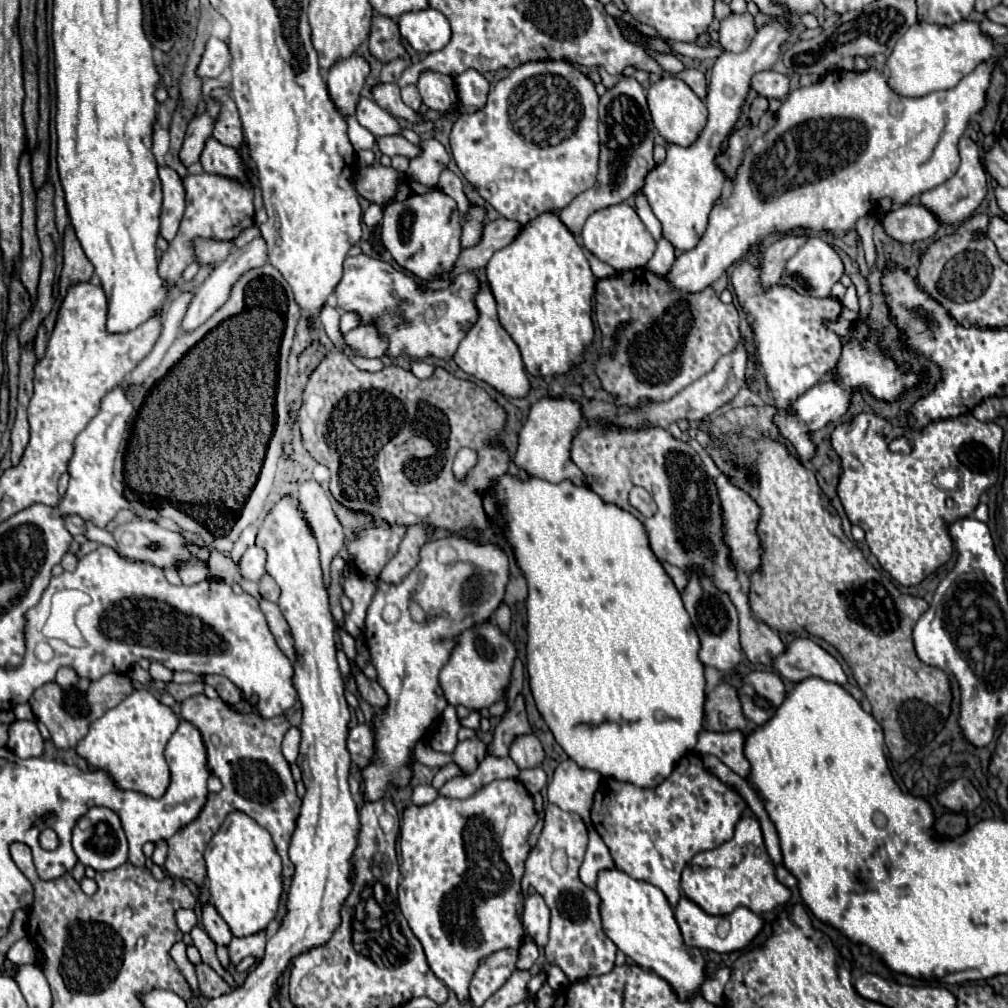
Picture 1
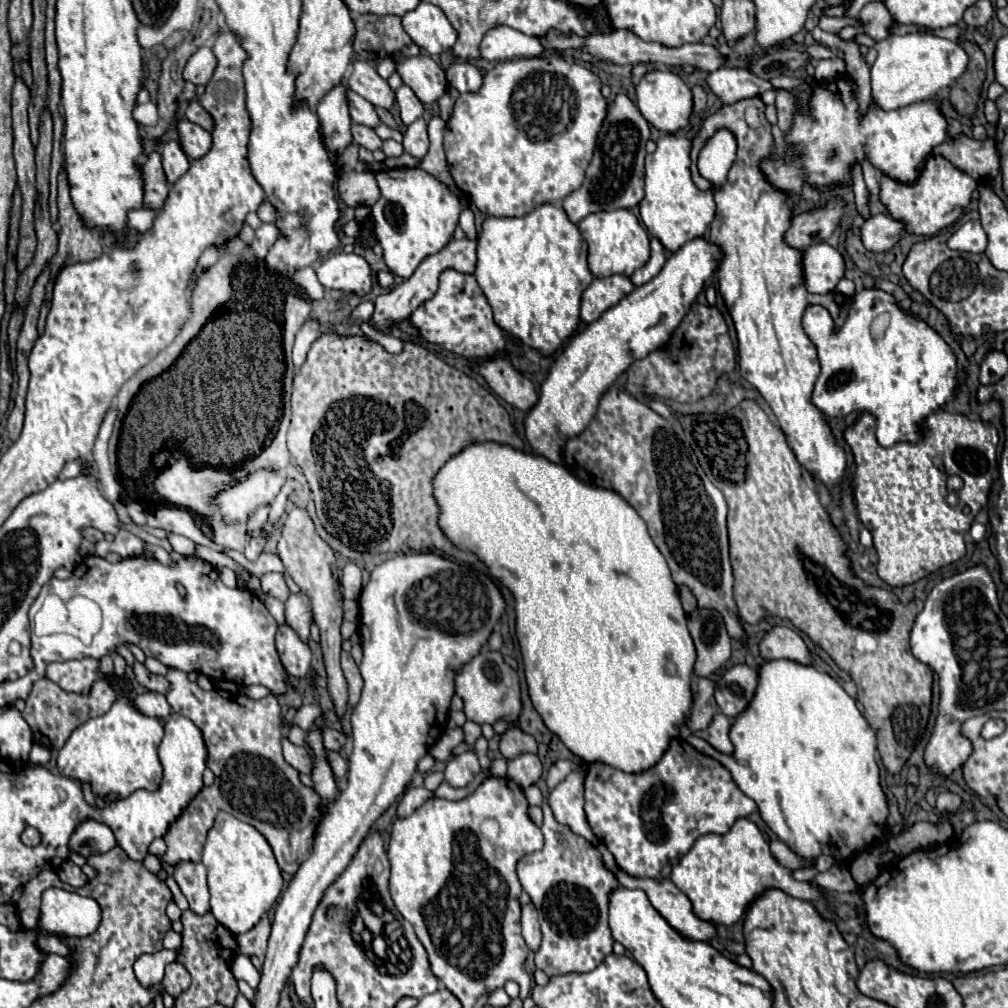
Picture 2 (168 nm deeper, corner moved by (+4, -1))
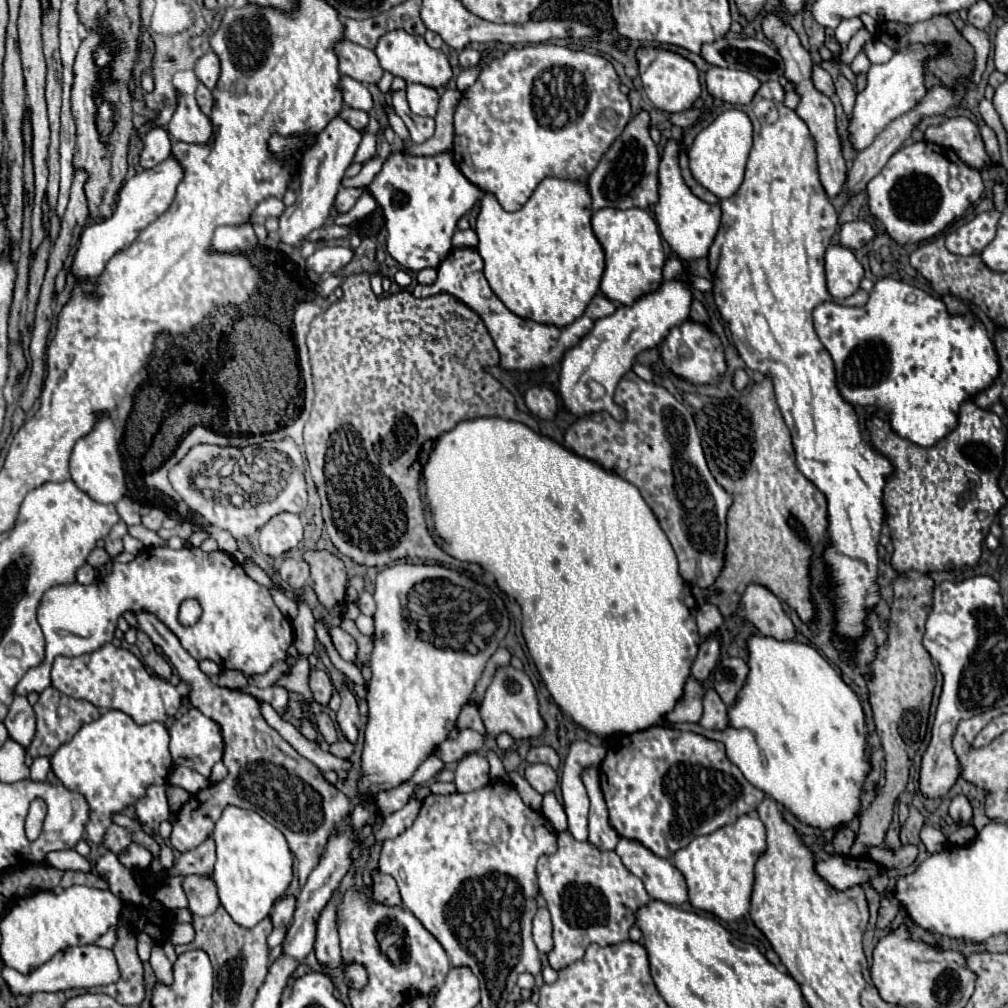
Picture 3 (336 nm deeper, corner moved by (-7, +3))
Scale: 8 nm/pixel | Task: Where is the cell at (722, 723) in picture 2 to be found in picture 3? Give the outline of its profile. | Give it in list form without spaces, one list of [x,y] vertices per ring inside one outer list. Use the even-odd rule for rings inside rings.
[[[707,688],[707,694],[703,698],[703,718],[701,726],[709,730],[725,730],[731,726],[729,722],[729,706],[719,698],[719,694],[713,688]]]

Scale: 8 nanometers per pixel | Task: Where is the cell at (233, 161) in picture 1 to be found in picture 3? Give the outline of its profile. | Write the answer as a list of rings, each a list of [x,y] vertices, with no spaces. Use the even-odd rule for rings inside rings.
[[[179,94],[177,102],[179,106],[169,122],[169,134],[173,134],[181,142],[207,144],[213,134],[213,126],[211,120],[199,110],[195,96]]]

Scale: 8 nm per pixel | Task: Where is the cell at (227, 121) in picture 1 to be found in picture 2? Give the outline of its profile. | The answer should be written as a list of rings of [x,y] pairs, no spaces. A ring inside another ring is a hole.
[[[196,98],[188,104],[188,108],[186,108],[186,118],[188,118],[190,122],[202,126],[204,130],[212,130],[212,118],[210,118],[210,114],[198,104]]]

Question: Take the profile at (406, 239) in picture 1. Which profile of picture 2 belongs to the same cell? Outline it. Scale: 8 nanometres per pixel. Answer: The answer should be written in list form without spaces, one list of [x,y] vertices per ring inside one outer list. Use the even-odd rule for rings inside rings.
[[[420,168],[380,170],[376,174],[376,182],[380,198],[372,206],[372,218],[376,238],[384,250],[384,262],[392,274],[410,278],[426,256],[440,252],[450,242],[452,232],[458,226],[458,216],[470,202]]]

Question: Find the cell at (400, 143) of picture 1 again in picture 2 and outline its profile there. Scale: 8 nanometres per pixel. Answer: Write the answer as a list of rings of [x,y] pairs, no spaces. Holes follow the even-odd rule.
[[[352,124],[352,138],[358,146],[364,146],[368,150],[378,150],[382,148],[382,140],[374,134],[372,128],[368,126],[360,126],[360,124]]]

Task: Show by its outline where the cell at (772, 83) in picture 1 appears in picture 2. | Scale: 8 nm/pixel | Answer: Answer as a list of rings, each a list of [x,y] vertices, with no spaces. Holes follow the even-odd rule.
[[[728,66],[710,72],[706,84],[722,100],[722,104],[734,104],[744,98],[754,98],[772,88],[770,82],[752,76],[746,68],[728,68]]]

